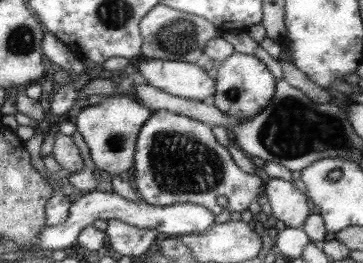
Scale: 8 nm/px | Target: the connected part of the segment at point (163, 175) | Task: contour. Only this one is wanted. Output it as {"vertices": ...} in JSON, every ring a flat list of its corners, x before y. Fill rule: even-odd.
{"vertices":[[169,109,153,111,153,117,147,121,147,125,143,127,143,133,139,135,139,145,135,155,135,181,137,181,137,191,141,199,153,207,193,203,193,205,207,207,213,215,219,215,225,209,229,213,249,211,249,205,259,199,259,191,263,185,261,177,247,175,239,169,229,149,217,141,211,125,183,113,171,113]]}

